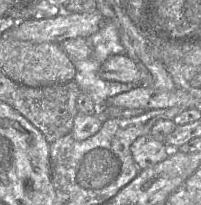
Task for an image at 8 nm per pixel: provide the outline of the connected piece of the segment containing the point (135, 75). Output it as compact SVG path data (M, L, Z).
M126 54L113 55L106 59L99 70L99 76L107 81L117 81L134 85L149 85L151 74L140 62Z

